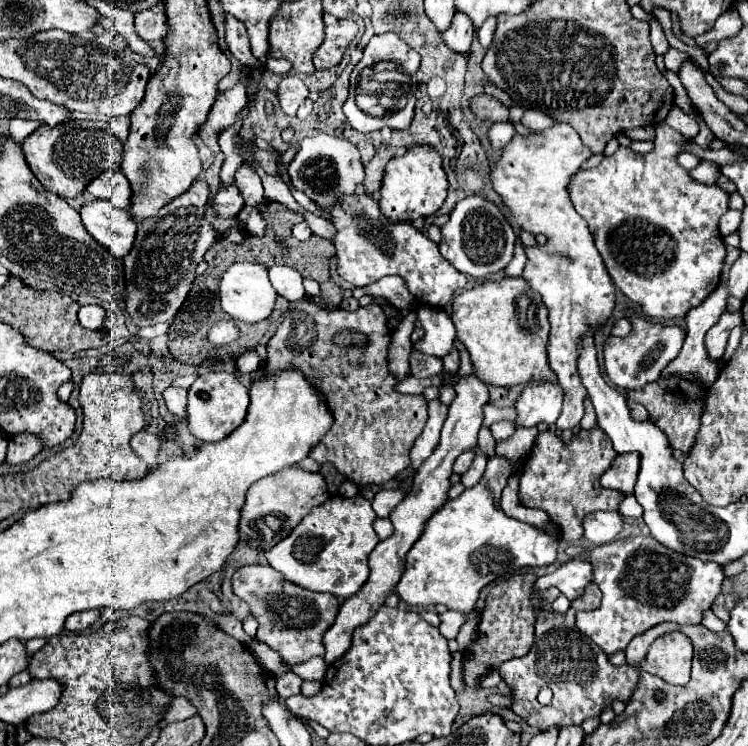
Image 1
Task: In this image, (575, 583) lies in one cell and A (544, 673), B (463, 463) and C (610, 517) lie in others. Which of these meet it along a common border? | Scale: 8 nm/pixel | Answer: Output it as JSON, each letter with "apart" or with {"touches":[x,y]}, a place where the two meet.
{"A":{"touches":[582,592]},"B":"apart","C":"apart"}

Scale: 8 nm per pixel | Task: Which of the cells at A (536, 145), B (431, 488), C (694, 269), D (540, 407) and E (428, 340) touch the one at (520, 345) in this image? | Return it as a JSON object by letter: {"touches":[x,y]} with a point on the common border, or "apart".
{"A":{"touches":[547,318]},"B":{"touches":[480,379]},"C":"apart","D":{"touches":[535,383]},"E":{"touches":[453,326]}}

